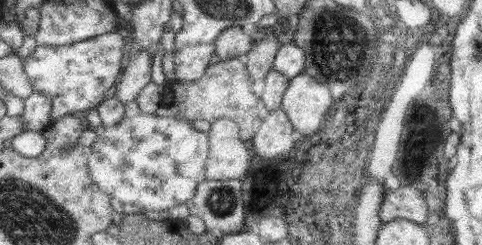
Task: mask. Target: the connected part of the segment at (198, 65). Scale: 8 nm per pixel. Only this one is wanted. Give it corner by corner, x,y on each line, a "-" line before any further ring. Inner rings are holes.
197,44
177,49
174,55
174,80
197,81
215,60
213,44

